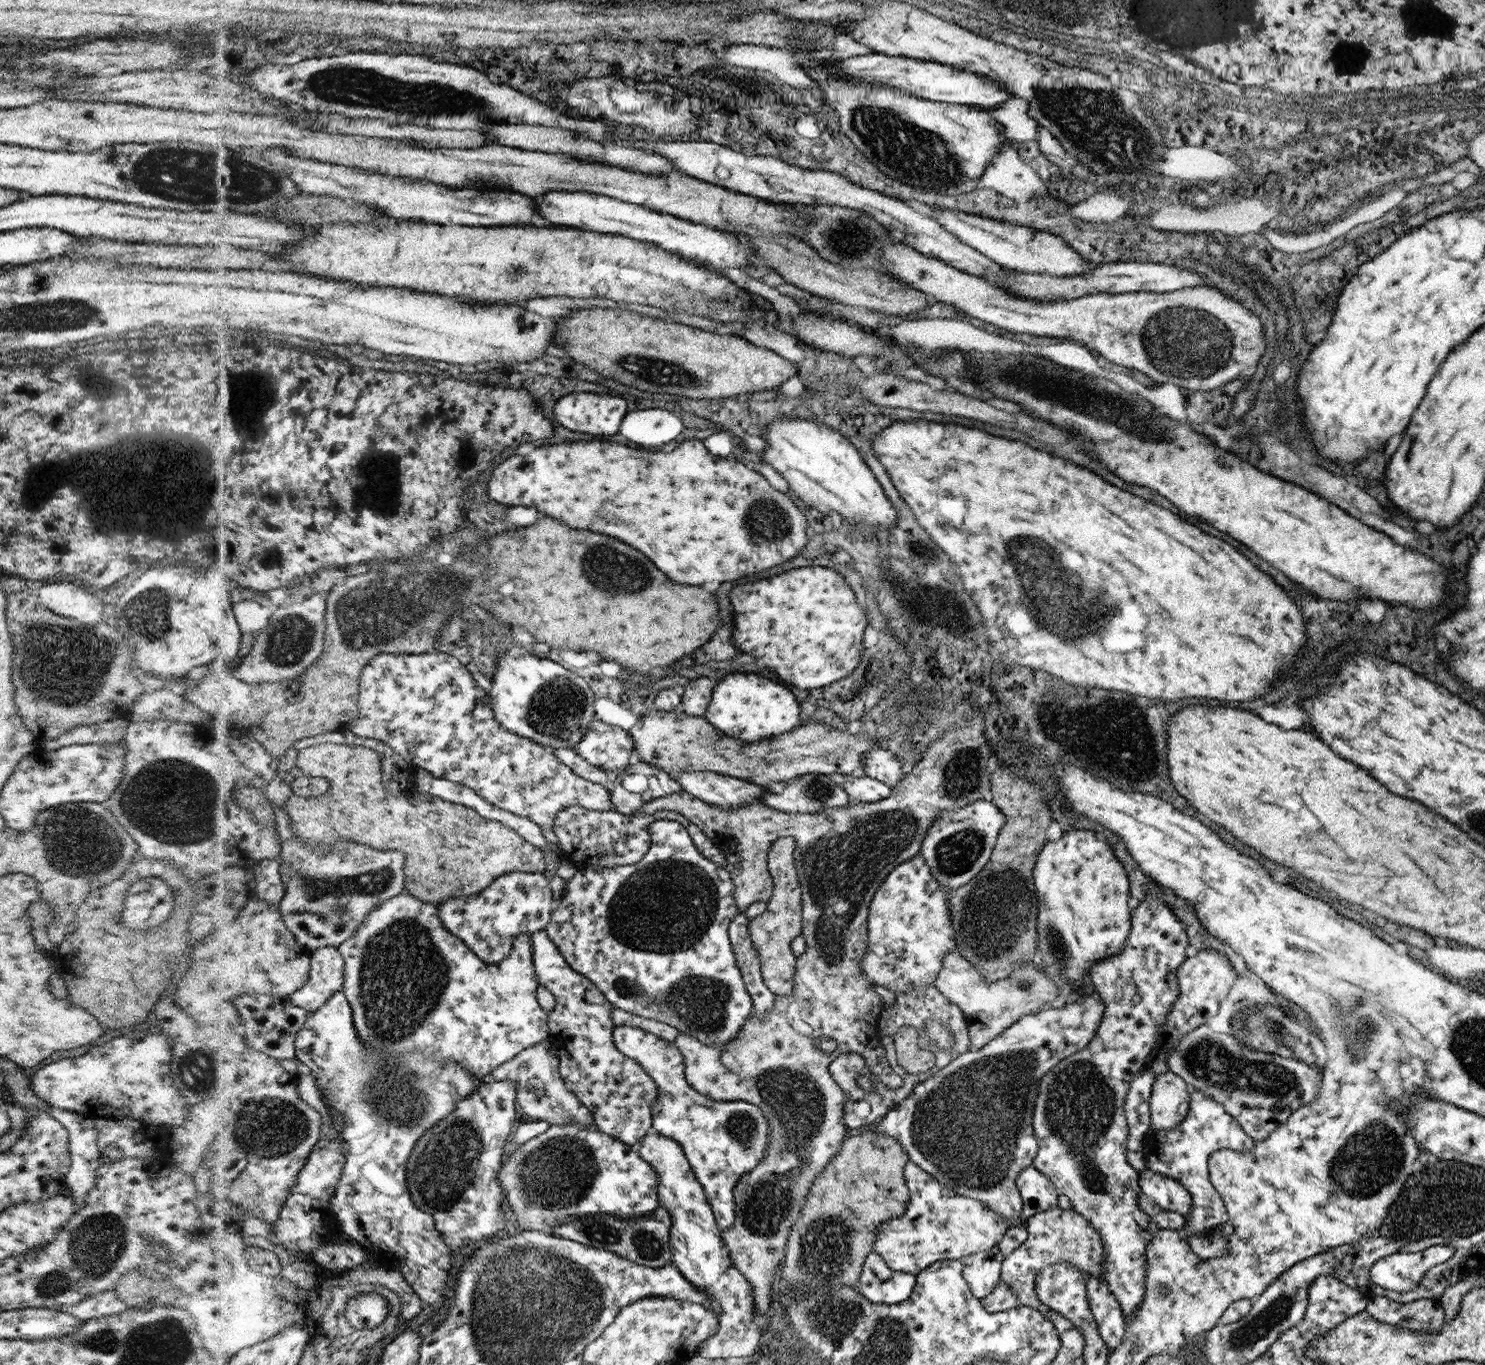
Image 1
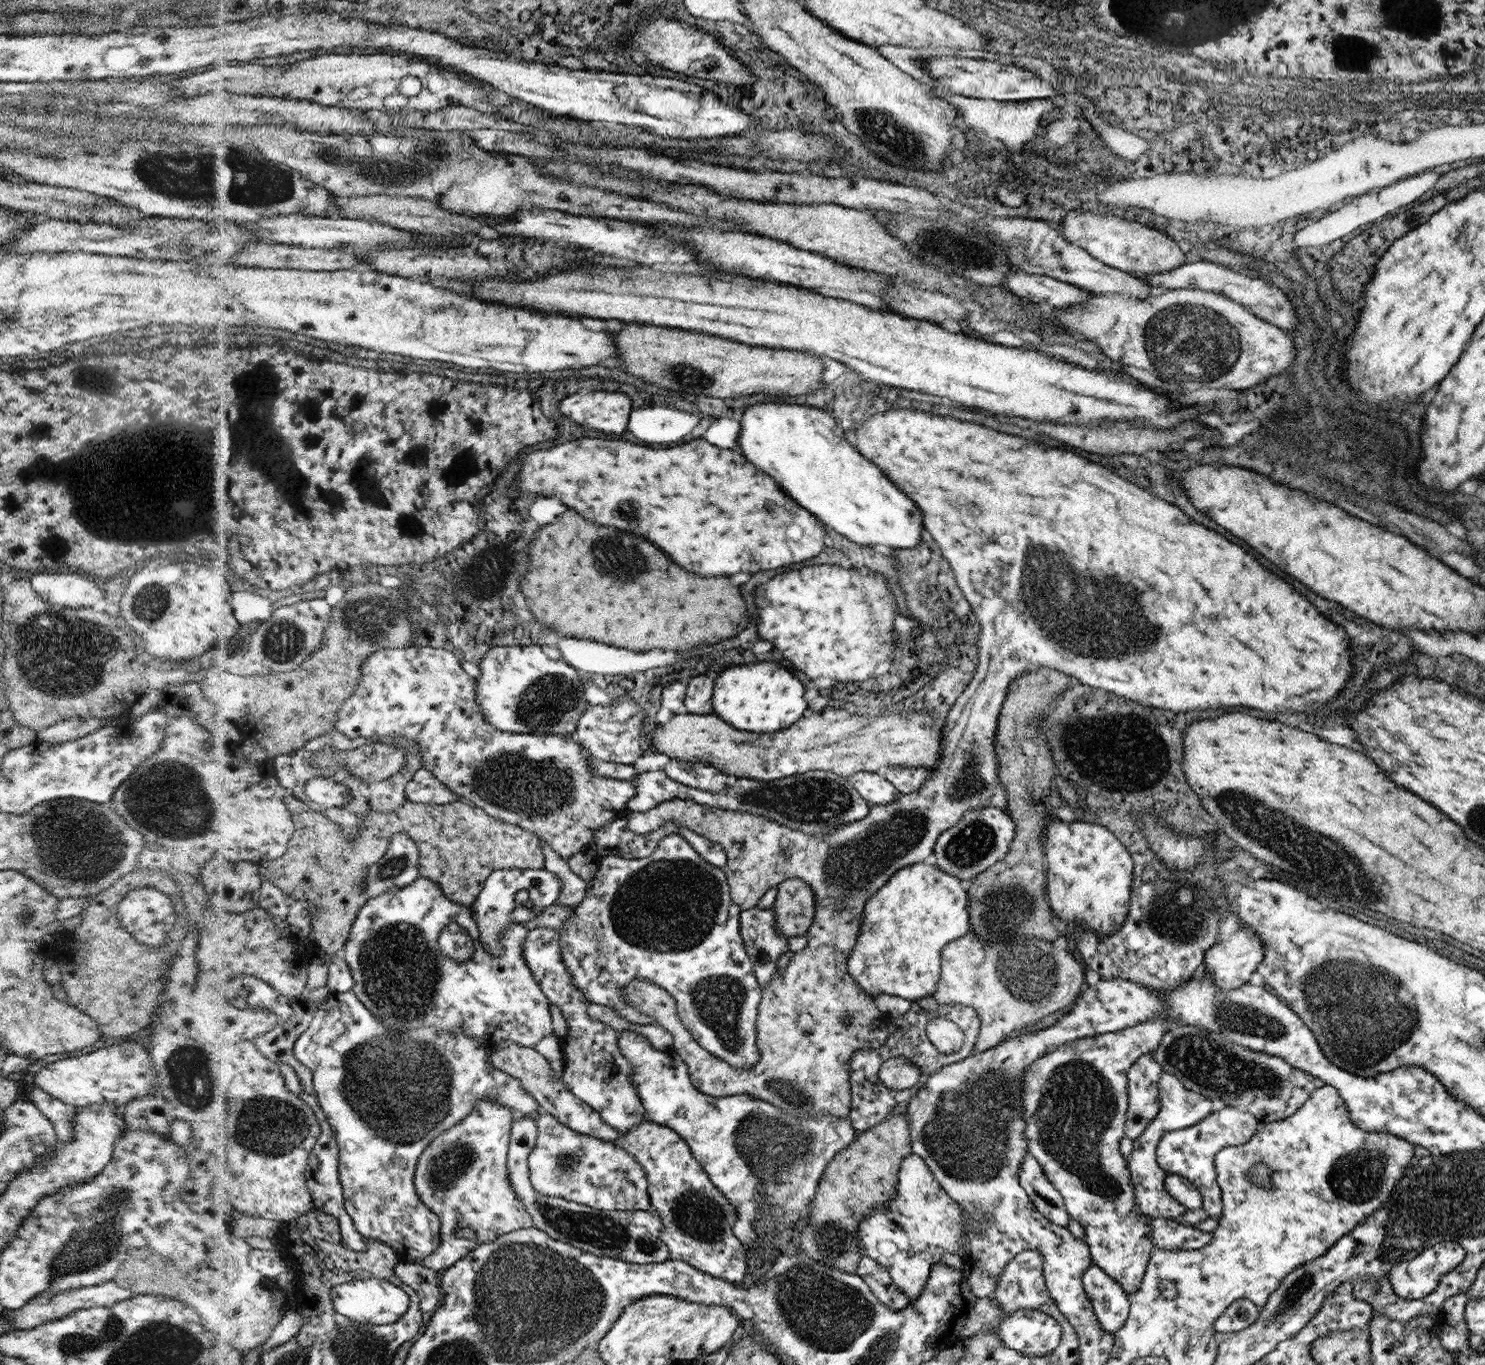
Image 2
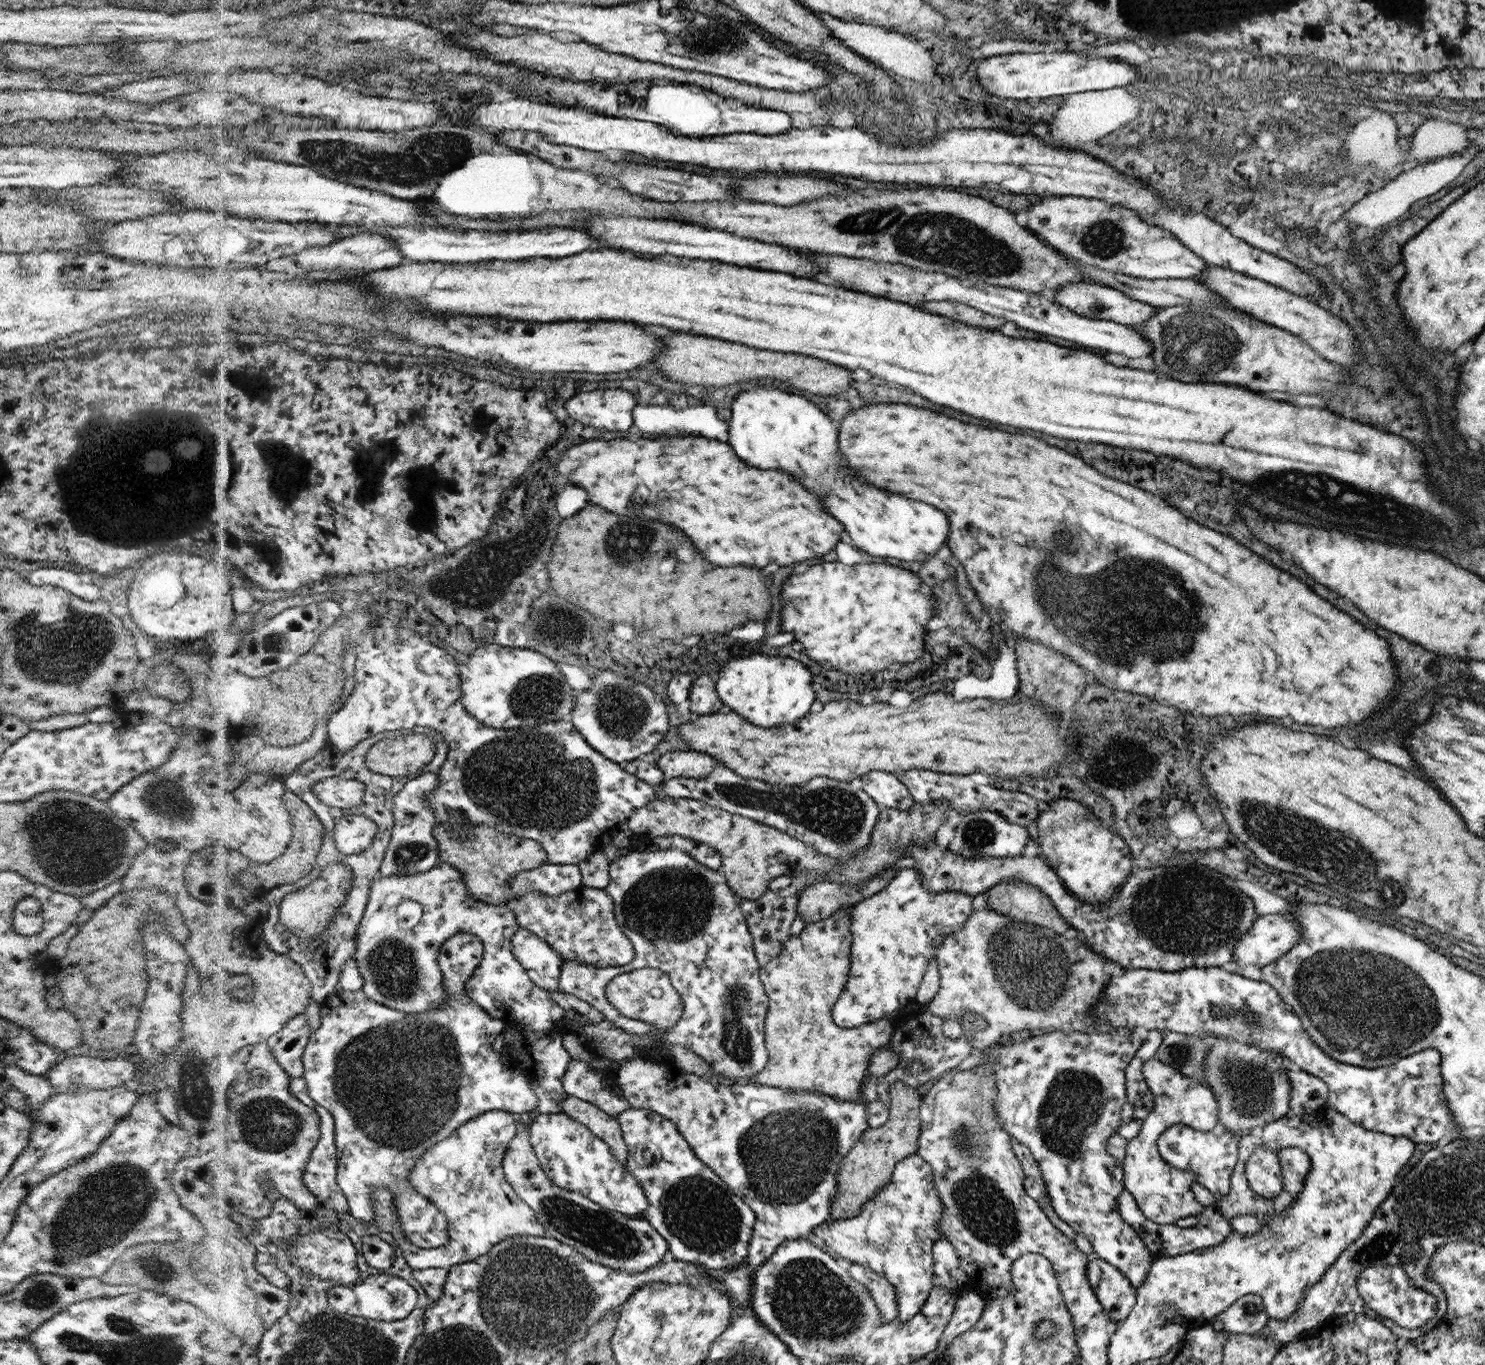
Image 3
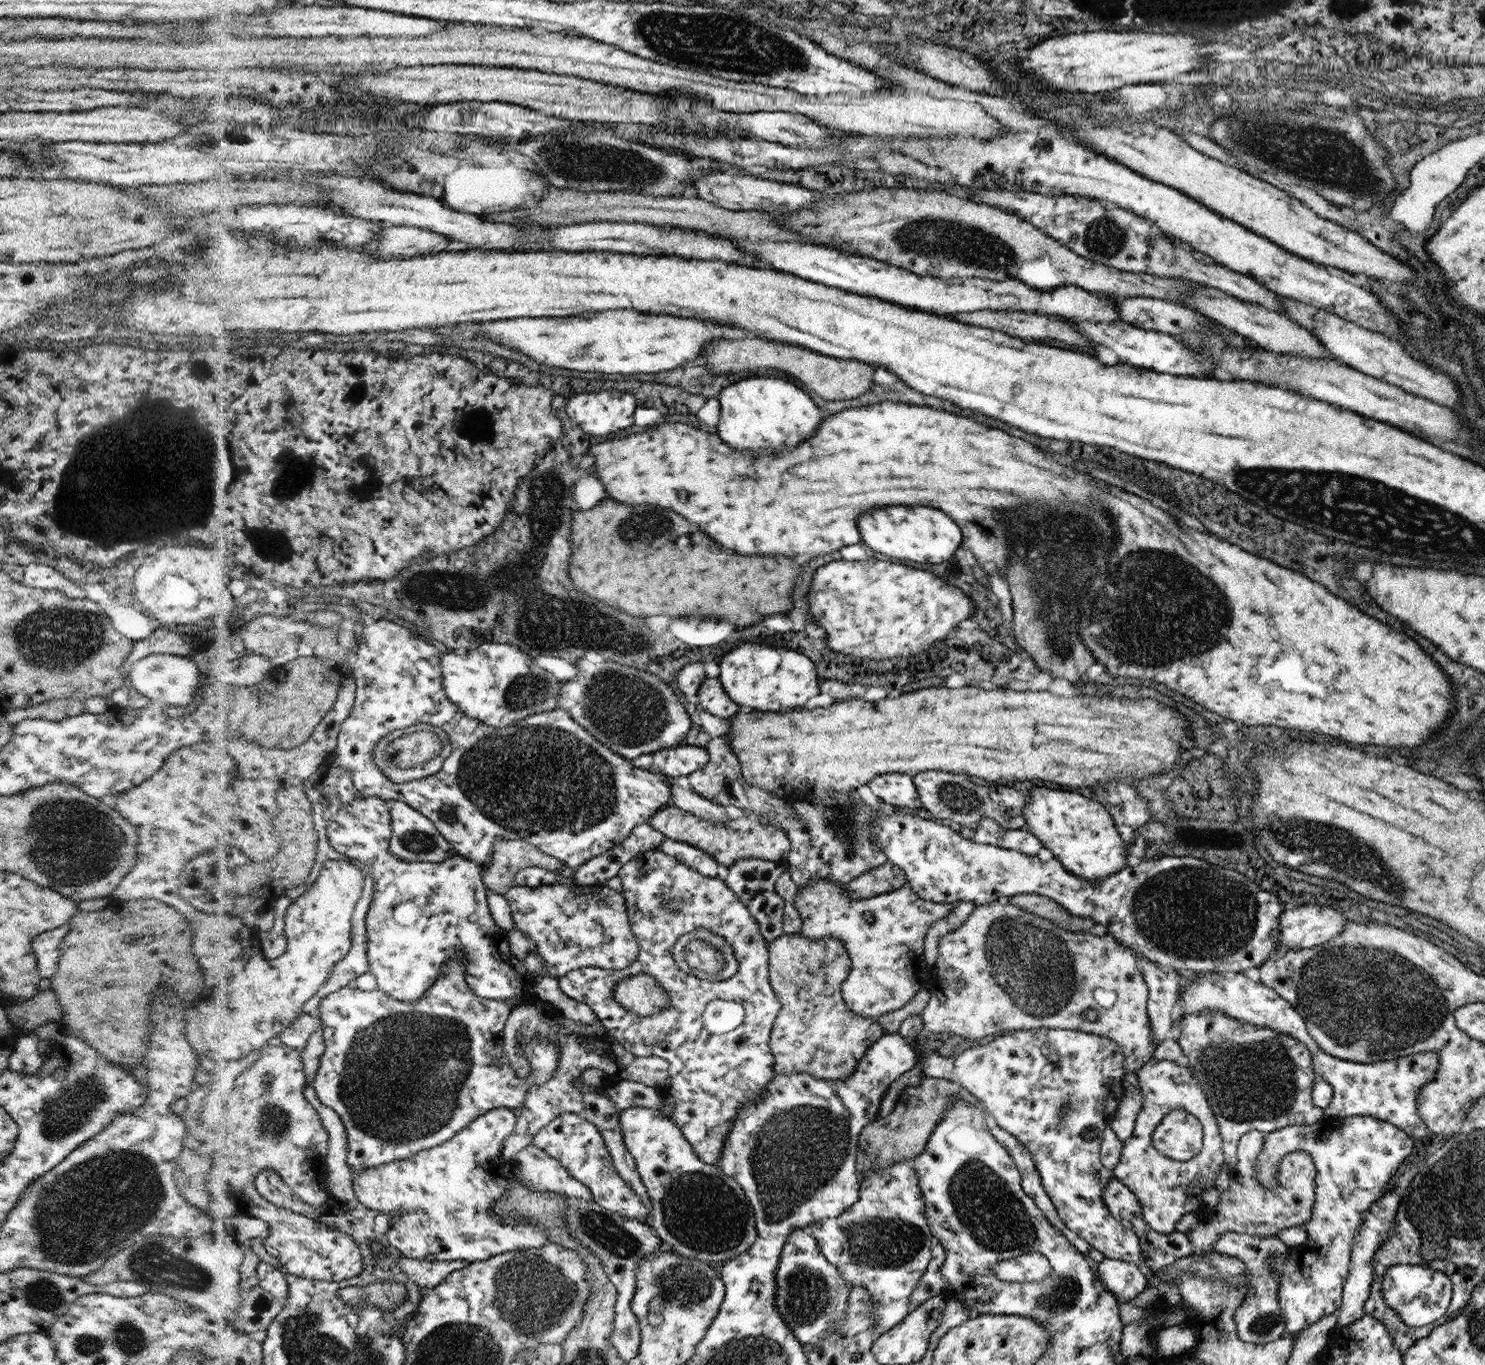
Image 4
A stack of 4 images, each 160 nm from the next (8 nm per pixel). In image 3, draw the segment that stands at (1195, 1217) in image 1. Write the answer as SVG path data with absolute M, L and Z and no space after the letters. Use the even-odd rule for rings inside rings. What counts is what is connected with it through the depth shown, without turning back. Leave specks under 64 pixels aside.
M1219 1122L1213 1130L1205 1132L1177 1123L1162 1130L1158 1136L1157 1147L1167 1165L1175 1166L1179 1170L1193 1170L1198 1184L1207 1188L1217 1202L1230 1191L1230 1178L1238 1163L1238 1140L1243 1134L1228 1131Z

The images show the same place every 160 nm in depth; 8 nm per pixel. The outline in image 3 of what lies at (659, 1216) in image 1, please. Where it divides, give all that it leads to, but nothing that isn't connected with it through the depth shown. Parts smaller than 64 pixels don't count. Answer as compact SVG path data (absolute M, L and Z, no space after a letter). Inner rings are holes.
M523 1120L519 1123L506 1155L502 1156L502 1169L505 1170L506 1180L514 1187L517 1196L537 1213L538 1220L546 1228L546 1237L569 1245L589 1260L599 1261L599 1264L607 1265L613 1270L637 1275L638 1272L657 1265L668 1250L665 1238L645 1217L628 1217L620 1212L605 1210L581 1194L553 1185L538 1165Z

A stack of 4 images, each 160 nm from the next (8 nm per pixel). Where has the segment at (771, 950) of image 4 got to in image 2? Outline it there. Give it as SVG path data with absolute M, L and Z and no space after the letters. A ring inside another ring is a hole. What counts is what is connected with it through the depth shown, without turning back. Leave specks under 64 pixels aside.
M947 740L947 752L943 752L935 768L928 769L928 777L917 790L907 794L900 793L890 803L870 806L865 818L847 823L833 834L820 839L799 830L787 829L787 826L764 816L710 807L693 800L671 799L659 803L649 811L629 812L625 824L627 830L633 834L647 835L659 826L671 822L718 844L726 856L726 865L722 869L729 882L729 895L741 910L755 907L768 888L773 888L788 877L800 878L812 890L815 910L813 922L804 934L807 938L805 947L791 954L784 971L776 971L773 979L763 986L767 990L763 989L763 1008L759 1008L759 1048L763 1048L763 1060L759 1060L759 1064L737 1069L708 1053L678 1019L673 999L664 988L654 982L635 978L624 986L624 1002L635 1005L639 1012L649 1015L656 1025L665 1028L672 1036L670 1049L686 1063L690 1083L699 1092L719 1098L747 1094L769 1101L796 1118L816 1118L822 1114L830 1114L841 1119L849 1115L849 1060L855 1051L879 1048L885 1043L888 1034L886 1023L881 1020L881 1013L874 1000L855 984L847 972L847 959L857 942L866 900L895 872L909 867L910 864L923 863L932 853L938 837L952 828L966 811L979 809L989 802L996 782L996 759L995 752L951 752L951 740Z

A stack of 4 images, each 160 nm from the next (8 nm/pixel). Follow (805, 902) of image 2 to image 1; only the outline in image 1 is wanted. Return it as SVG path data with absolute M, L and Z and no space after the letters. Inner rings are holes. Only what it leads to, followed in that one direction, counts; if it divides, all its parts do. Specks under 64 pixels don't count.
M787 836L771 844L769 850L769 871L773 876L773 894L766 902L765 910L751 918L746 924L748 937L753 948L756 948L757 960L761 961L763 985L777 998L791 994L793 987L793 968L795 956L789 950L791 938L799 936L802 930L803 897L800 895L797 874L793 866L793 839Z

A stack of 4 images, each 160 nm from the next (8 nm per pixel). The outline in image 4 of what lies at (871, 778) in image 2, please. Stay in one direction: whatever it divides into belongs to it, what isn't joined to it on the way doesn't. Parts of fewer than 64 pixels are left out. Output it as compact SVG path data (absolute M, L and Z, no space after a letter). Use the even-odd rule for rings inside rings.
M905 773L877 775L866 785L884 803L902 811L921 810L915 787Z

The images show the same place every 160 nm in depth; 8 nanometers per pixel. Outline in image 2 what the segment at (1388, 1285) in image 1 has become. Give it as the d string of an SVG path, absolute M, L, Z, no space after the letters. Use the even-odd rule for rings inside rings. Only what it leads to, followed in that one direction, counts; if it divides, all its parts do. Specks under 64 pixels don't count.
M1434 1243L1411 1260L1394 1264L1387 1274L1389 1286L1402 1299L1421 1299L1437 1286L1439 1276L1462 1262L1464 1254L1456 1243Z

